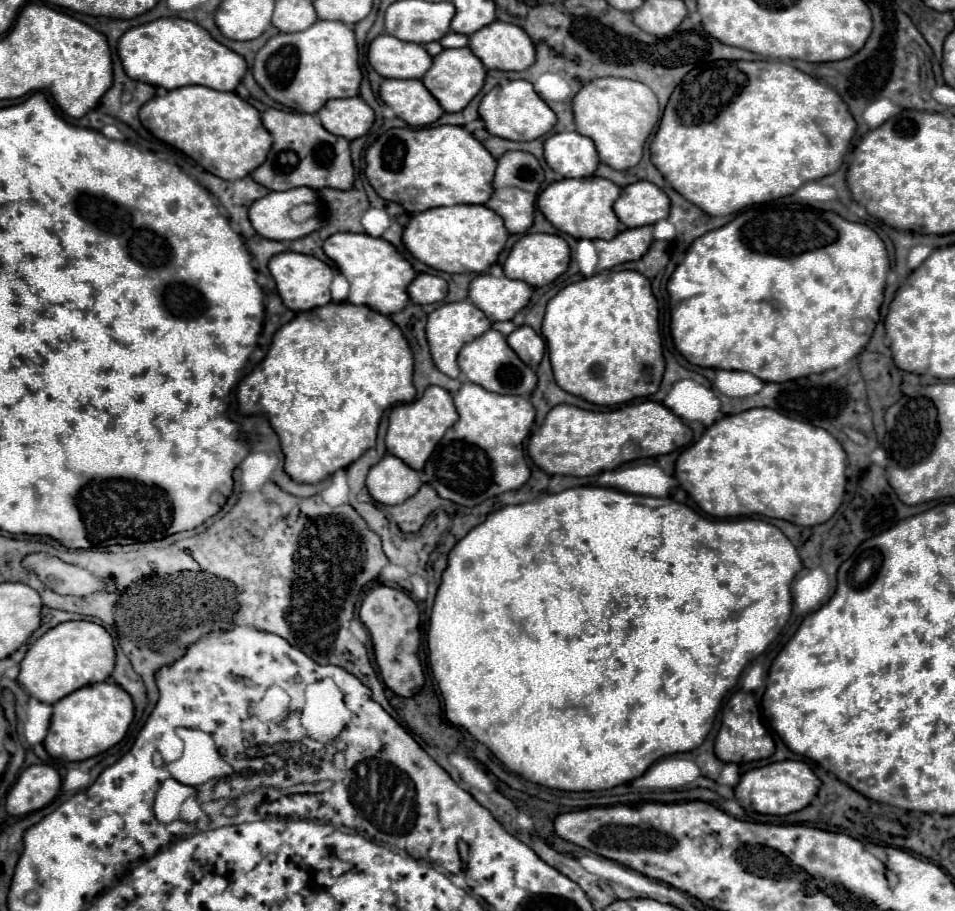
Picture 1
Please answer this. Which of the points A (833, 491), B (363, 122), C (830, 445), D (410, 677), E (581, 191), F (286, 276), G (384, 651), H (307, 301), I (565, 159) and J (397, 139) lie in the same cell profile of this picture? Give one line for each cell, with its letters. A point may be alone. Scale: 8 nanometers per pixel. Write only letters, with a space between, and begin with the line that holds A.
A C
B
D G
E
F H
I
J

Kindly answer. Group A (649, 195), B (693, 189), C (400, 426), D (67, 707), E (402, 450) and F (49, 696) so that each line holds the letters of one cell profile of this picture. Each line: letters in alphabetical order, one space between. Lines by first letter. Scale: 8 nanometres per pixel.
A
B
C E
D
F

